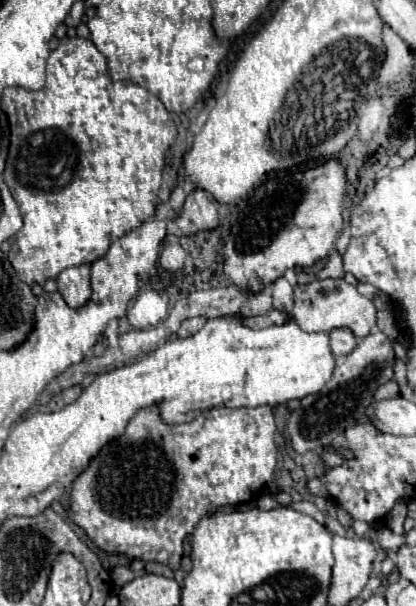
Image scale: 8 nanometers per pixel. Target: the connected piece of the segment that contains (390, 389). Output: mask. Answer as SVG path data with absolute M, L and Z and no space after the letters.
M394 380L378 386L378 390L374 392L374 400L384 400L384 398L396 398L400 394L398 390L398 384Z

